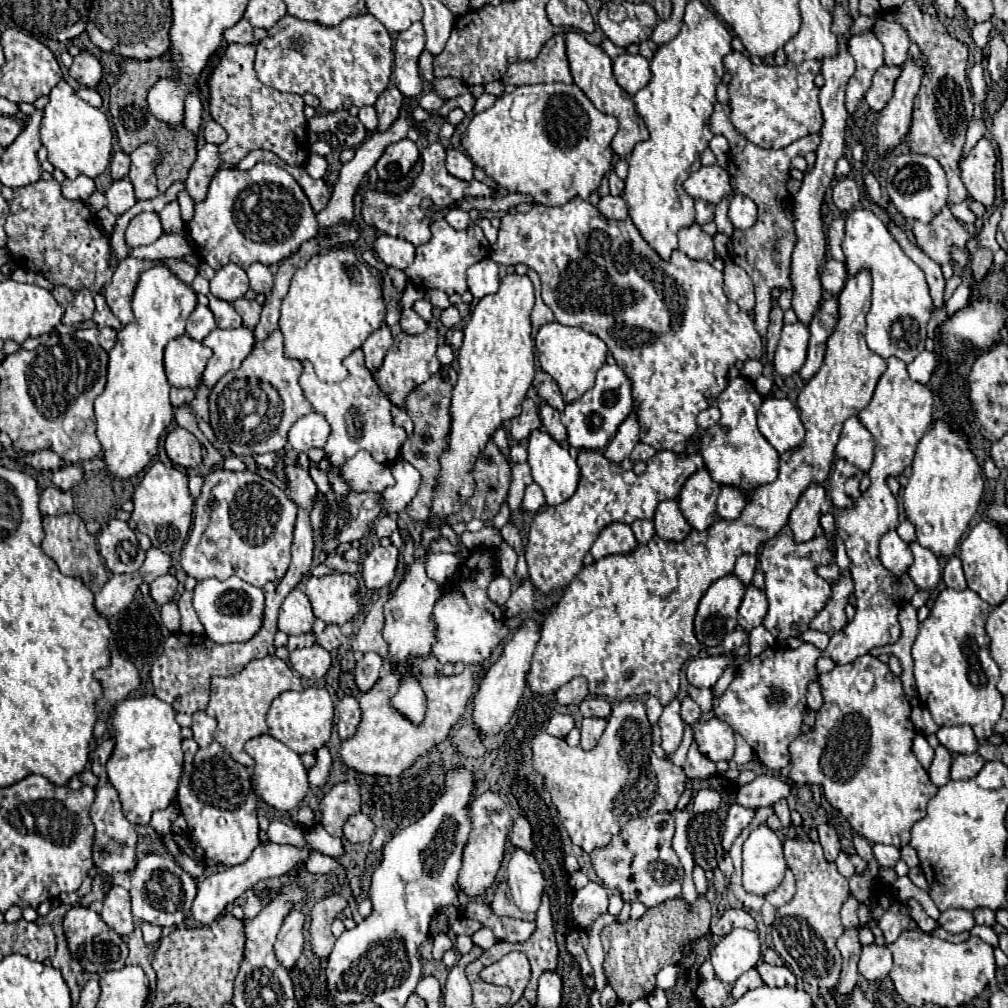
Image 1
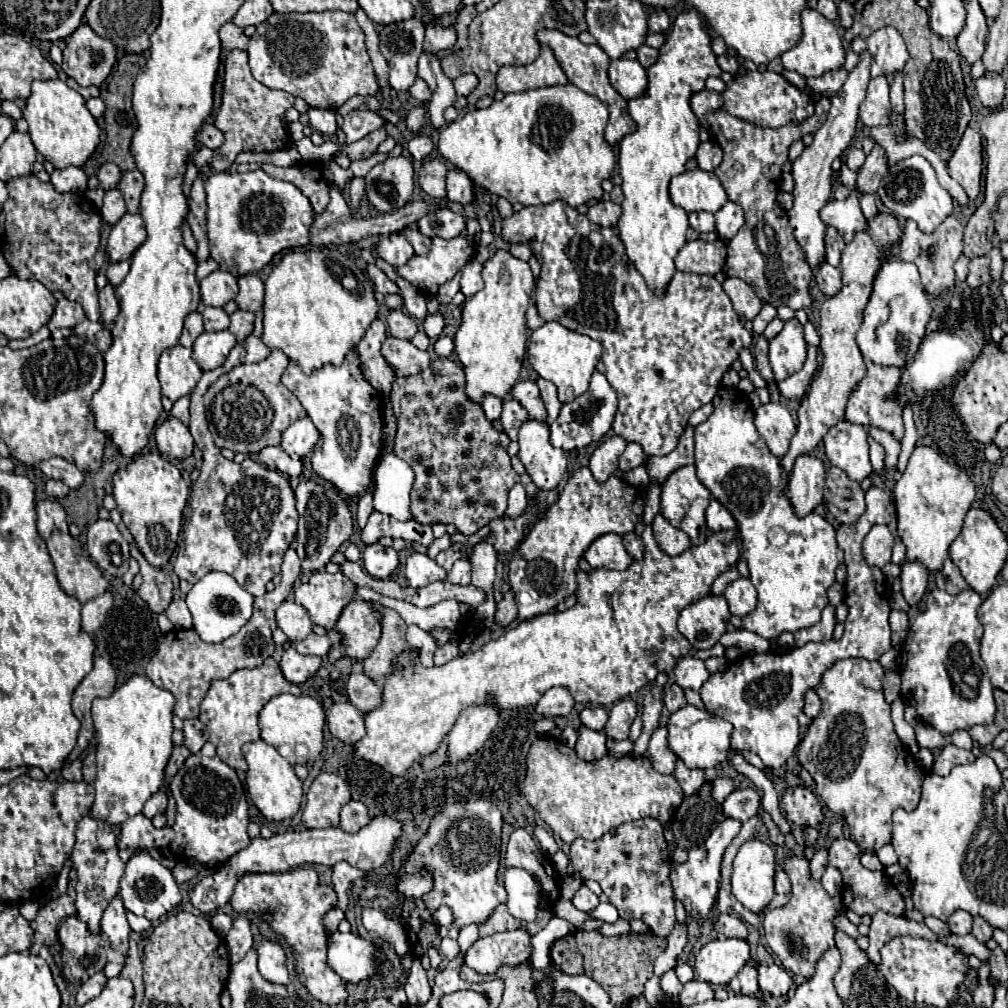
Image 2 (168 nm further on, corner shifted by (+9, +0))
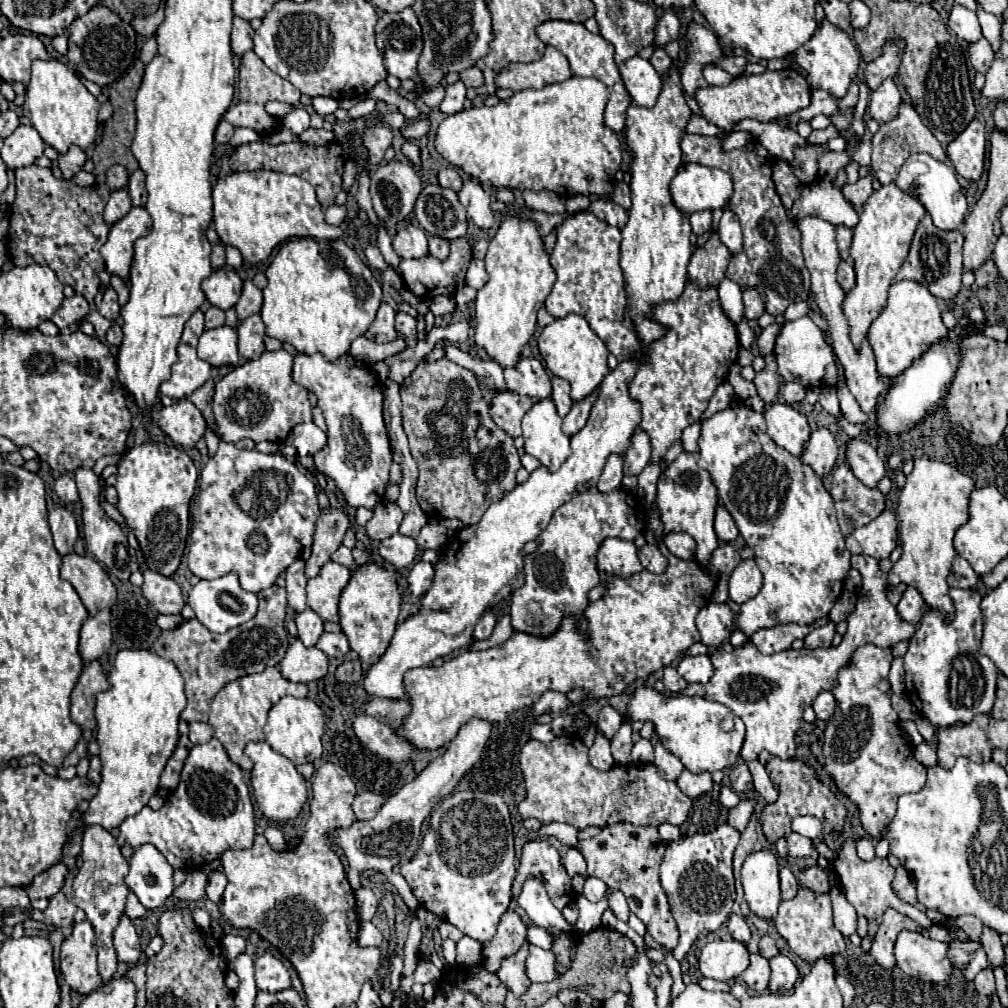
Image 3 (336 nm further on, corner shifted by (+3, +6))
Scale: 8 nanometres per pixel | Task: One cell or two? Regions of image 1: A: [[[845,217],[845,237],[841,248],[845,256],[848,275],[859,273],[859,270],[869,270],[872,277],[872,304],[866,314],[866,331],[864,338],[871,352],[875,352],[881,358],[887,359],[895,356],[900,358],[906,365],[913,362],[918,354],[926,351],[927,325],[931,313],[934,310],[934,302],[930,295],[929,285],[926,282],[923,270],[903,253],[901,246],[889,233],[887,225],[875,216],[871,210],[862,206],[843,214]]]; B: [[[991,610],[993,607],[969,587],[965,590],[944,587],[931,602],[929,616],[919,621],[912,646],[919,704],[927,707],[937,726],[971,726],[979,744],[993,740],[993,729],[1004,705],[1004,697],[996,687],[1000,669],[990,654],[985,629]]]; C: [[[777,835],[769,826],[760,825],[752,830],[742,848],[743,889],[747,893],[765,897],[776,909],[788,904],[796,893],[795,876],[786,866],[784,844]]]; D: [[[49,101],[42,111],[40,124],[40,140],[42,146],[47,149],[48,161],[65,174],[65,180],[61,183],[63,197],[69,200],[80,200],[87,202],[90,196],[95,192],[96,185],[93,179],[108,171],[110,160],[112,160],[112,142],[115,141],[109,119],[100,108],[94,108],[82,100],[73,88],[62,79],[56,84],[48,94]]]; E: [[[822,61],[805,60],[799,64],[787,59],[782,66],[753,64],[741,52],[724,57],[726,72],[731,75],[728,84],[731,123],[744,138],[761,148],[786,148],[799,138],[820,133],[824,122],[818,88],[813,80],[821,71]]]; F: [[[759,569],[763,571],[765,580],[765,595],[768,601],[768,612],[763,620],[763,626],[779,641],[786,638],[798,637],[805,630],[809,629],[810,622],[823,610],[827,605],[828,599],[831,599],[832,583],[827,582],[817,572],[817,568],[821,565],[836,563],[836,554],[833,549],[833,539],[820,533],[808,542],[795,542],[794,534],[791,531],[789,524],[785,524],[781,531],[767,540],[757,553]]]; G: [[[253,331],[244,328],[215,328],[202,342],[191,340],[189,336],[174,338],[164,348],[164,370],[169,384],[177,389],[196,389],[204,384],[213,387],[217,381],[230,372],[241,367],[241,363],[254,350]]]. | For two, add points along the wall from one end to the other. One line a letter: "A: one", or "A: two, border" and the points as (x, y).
A: one
B: one
C: two, border (787, 868), (779, 885), (763, 896)
D: two, border (66, 177), (72, 179), (83, 173), (93, 178)
E: one
F: one
G: two, border (201, 343), (211, 351), (201, 374), (202, 383)

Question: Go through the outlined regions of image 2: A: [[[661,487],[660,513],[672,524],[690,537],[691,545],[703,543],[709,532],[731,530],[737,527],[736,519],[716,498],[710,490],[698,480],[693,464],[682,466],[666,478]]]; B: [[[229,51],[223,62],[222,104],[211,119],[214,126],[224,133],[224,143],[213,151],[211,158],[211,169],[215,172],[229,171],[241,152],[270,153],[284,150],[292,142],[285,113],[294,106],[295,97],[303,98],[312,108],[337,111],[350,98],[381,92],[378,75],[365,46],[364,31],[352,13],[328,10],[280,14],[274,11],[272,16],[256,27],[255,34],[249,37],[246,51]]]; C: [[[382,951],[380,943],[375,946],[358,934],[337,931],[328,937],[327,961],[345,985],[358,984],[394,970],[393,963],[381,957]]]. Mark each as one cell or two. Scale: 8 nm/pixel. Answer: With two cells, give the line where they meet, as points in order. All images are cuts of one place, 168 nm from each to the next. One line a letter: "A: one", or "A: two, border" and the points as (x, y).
A: two, border (713, 497), (704, 510), (704, 519), (710, 531)
B: two, border (246, 51), (248, 69), (258, 81), (272, 89), (279, 89), (290, 93), (294, 97)
C: one

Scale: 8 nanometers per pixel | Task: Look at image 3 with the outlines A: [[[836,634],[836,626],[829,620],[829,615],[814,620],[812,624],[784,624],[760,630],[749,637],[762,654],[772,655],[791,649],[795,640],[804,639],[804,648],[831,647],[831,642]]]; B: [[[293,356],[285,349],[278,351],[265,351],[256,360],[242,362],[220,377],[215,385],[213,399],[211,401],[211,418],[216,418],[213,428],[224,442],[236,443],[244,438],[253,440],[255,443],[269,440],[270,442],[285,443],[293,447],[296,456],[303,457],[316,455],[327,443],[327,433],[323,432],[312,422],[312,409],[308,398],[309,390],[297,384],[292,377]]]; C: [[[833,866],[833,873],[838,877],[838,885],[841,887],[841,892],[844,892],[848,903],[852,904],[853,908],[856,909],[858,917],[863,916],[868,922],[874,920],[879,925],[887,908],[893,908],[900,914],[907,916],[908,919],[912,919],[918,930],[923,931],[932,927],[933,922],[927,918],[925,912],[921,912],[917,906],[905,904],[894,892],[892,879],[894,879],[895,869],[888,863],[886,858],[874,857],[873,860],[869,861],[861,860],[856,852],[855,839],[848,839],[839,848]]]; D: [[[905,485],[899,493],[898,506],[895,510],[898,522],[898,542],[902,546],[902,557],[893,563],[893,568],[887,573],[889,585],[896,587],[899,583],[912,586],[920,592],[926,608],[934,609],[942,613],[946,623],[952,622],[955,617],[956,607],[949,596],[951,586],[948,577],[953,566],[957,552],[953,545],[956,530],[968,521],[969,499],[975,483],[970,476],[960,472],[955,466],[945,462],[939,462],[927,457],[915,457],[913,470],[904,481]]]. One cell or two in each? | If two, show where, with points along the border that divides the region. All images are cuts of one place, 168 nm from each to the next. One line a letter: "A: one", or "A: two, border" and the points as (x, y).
A: two, border (831, 621), (812, 629), (802, 638)
B: two, border (311, 421), (298, 423), (287, 434), (285, 442)
C: one
D: one

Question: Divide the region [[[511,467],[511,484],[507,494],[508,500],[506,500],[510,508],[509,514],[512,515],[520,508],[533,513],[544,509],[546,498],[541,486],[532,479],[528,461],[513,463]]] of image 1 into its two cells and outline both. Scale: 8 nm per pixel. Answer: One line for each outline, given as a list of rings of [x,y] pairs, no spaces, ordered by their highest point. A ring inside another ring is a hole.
[[[528,461],[517,464],[513,463],[511,467],[511,484],[509,484],[509,494],[507,494],[508,500],[506,500],[510,508],[510,515],[520,508],[522,509],[522,499],[524,498],[525,488],[529,483],[531,484],[531,482],[533,482],[530,471],[531,466],[529,466]]]
[[[535,481],[529,483],[524,491],[522,510],[527,512],[539,512],[546,507],[544,492]]]

